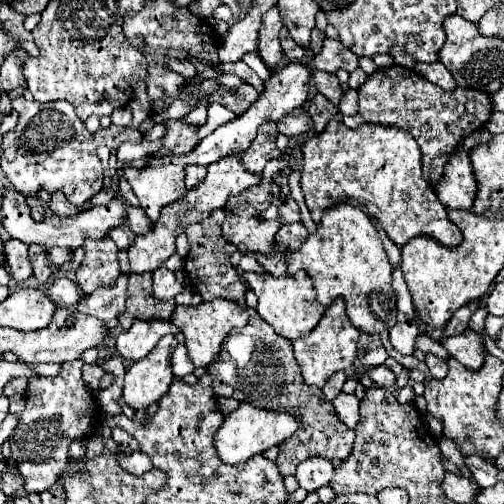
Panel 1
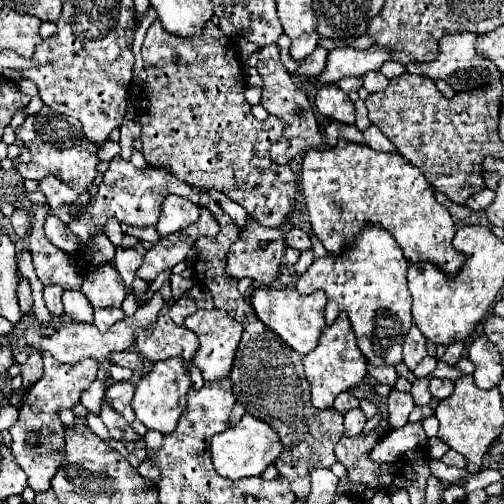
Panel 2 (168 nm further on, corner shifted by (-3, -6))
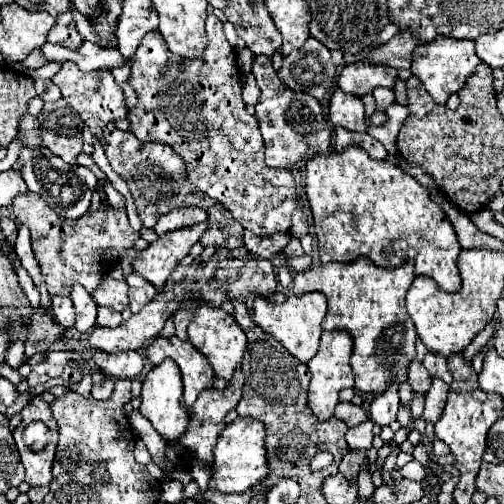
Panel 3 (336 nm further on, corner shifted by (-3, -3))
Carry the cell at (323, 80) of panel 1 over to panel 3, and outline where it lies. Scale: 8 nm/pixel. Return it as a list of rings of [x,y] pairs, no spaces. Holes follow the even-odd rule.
[[[336,89],[330,99],[330,121],[338,127],[344,127],[356,133],[366,133],[368,129],[366,115],[364,115],[364,103],[358,97],[348,95],[340,89]]]

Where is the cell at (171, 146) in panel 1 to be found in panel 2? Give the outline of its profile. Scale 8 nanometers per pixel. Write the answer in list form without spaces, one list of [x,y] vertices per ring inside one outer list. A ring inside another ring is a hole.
[[[154,20],[142,44],[142,58],[148,78],[142,88],[138,118],[142,122],[142,154],[148,164],[170,170],[182,182],[224,192],[228,198],[244,206],[244,210],[252,214],[262,226],[280,226],[292,210],[296,180],[290,168],[272,164],[268,152],[270,146],[280,140],[284,124],[280,124],[276,116],[268,116],[264,122],[252,116],[250,104],[244,98],[246,80],[240,58],[236,58],[236,44],[226,38],[212,22],[204,26],[200,36],[188,36],[188,40],[184,40],[182,36],[164,32],[160,20]]]

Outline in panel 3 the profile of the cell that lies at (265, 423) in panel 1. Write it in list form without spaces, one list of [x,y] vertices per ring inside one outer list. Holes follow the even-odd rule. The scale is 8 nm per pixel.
[[[236,419],[234,423],[226,425],[218,437],[214,447],[214,461],[212,461],[212,479],[210,491],[218,493],[246,493],[256,483],[260,483],[268,473],[266,449],[264,449],[266,427],[254,419]]]

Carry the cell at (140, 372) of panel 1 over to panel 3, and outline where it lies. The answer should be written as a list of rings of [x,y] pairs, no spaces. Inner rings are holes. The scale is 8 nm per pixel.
[[[164,359],[160,365],[156,365],[142,383],[142,405],[140,413],[152,423],[152,427],[162,435],[166,441],[176,441],[184,429],[188,427],[188,409],[182,401],[182,381],[180,381],[180,369],[174,361]]]

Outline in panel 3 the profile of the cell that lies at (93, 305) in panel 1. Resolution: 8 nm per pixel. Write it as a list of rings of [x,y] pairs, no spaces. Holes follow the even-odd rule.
[[[100,307],[98,309],[98,317],[96,317],[96,323],[100,327],[116,327],[122,323],[122,315],[114,309],[108,309],[108,307]]]

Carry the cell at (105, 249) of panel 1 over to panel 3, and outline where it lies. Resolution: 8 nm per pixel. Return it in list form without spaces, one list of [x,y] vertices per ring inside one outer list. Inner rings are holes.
[[[104,277],[98,289],[92,293],[92,297],[100,307],[110,307],[122,313],[128,307],[128,283],[124,279],[116,281],[116,279]]]

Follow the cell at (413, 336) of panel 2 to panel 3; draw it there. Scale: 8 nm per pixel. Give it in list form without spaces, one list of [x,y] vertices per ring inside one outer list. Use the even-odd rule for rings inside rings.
[[[412,361],[408,369],[408,383],[414,393],[426,395],[432,385],[432,375],[426,371],[426,367],[420,361]]]

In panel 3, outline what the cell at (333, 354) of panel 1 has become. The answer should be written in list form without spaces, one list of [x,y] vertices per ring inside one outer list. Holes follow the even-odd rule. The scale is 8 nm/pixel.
[[[324,331],[318,353],[308,361],[308,369],[312,373],[312,379],[308,385],[308,407],[320,421],[328,421],[334,415],[334,407],[338,403],[340,391],[346,387],[354,387],[350,355],[352,355],[352,337],[348,337],[348,333]]]

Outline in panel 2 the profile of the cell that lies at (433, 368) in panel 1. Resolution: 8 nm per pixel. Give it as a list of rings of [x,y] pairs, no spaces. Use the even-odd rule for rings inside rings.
[[[430,378],[430,392],[438,400],[444,400],[454,392],[454,382],[448,378]]]

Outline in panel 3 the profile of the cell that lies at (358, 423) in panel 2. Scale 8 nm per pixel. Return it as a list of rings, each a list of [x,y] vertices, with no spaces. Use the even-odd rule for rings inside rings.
[[[370,419],[360,423],[358,427],[350,427],[348,433],[346,433],[346,441],[348,441],[350,449],[364,449],[364,451],[370,449],[372,447],[372,439],[374,439],[372,427],[374,427],[374,423]]]

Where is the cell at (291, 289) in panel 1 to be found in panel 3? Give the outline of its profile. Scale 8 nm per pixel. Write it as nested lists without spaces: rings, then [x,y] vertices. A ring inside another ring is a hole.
[[[306,293],[302,297],[290,295],[284,303],[274,303],[274,301],[256,297],[252,319],[262,331],[270,333],[276,341],[280,341],[292,357],[296,357],[302,363],[308,363],[310,357],[314,357],[318,351],[318,341],[322,335],[320,323],[324,315],[326,315],[326,297],[322,293]]]

